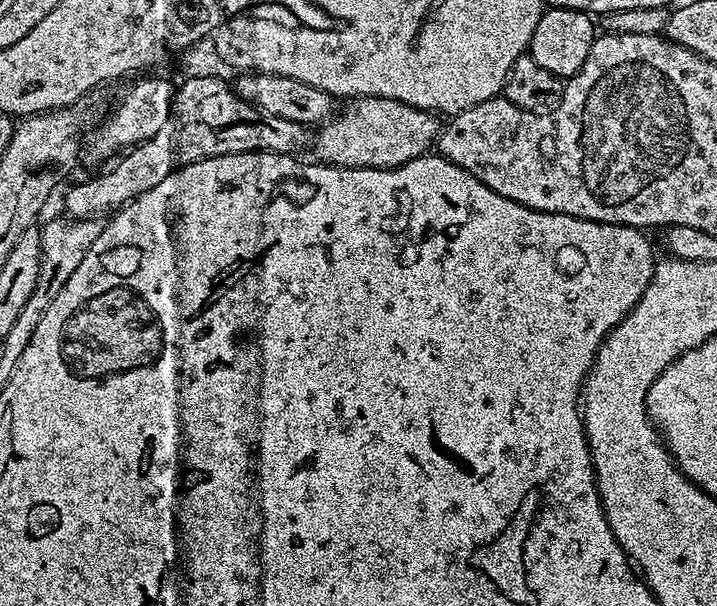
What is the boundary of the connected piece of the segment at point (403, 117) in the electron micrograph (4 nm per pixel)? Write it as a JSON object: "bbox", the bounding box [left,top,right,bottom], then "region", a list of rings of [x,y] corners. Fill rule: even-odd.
{"bbox":[314,96,442,168],"region":[[[357,96],[345,104],[348,105],[345,108],[343,105],[331,119],[319,125],[317,132],[320,133],[314,136],[315,159],[325,164],[335,164],[338,168],[401,168],[406,162],[425,155],[431,149],[428,147],[437,143],[442,131],[441,121],[436,121],[439,120],[437,113],[415,108],[406,102],[377,96]]]}

